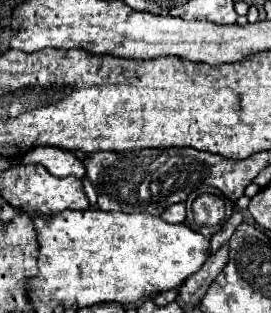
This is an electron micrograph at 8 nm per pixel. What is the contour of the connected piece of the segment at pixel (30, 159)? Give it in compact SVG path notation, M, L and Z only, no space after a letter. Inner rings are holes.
M38 146L32 152L28 152L20 162L24 164L42 164L50 174L54 176L76 176L82 178L86 174L82 160L76 158L74 152L66 150L54 150L54 146Z

